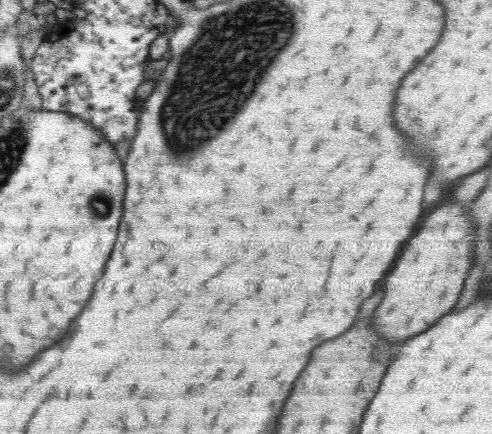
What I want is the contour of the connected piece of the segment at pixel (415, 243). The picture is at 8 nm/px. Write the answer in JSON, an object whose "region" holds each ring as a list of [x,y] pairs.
{"region":[[[446,200],[426,218],[418,234],[406,242],[392,272],[384,278],[384,298],[372,316],[372,326],[380,336],[390,344],[402,344],[454,309],[470,272],[470,264],[475,264],[470,260],[472,236],[474,226],[466,218],[464,208],[452,206],[452,200]]]}

